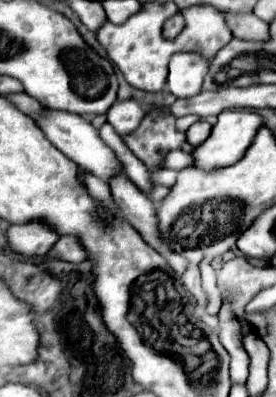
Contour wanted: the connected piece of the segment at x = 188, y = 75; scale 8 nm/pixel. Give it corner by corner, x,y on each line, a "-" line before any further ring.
178,52
170,58
170,74
166,88
176,98
196,96
202,88
202,80
208,72
210,60
200,52

